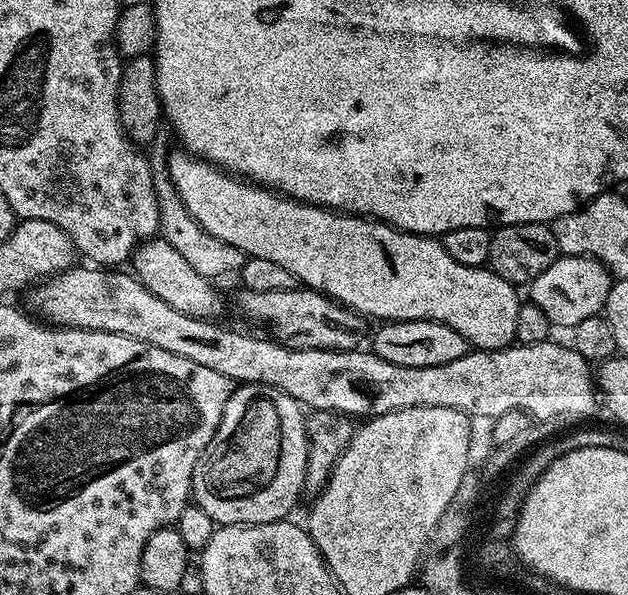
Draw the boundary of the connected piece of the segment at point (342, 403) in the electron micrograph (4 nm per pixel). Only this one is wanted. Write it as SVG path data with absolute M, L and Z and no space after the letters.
M79 264L30 287L25 297L26 309L50 325L117 332L121 336L153 344L157 348L165 348L165 352L177 352L177 356L185 356L185 360L194 360L204 368L221 372L221 376L231 379L232 383L261 384L277 388L277 392L293 396L293 400L297 400L300 406L311 412L330 412L363 420L368 416L397 412L401 408L436 406L459 410L475 420L494 420L505 416L505 412L523 410L532 419L545 421L553 416L569 416L580 420L589 417L601 406L592 363L586 362L570 345L562 346L556 340L537 344L512 344L500 350L472 349L457 360L449 360L449 364L437 364L429 368L405 368L405 364L389 364L389 360L381 360L381 356L377 356L370 349L290 350L270 336L258 338L255 334L242 334L239 330L218 326L220 323L215 320L185 316L185 312L177 312L177 308L169 308L165 300L153 296L153 292L142 286L134 273L123 268L92 268L87 264Z

